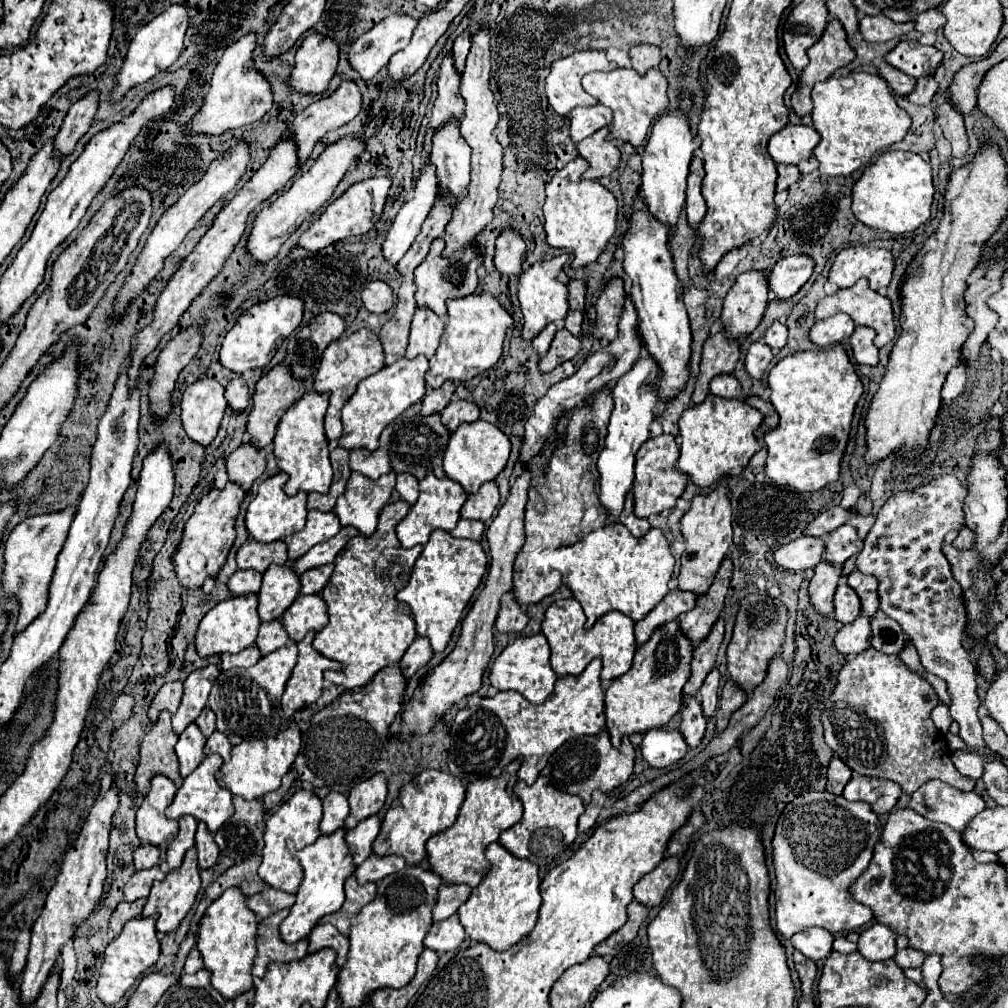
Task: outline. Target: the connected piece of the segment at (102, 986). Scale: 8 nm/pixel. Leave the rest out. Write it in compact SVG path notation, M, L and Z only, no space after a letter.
M133 918L123 926L121 934L105 948L103 966L97 978L97 996L103 1004L115 1004L135 984L135 980L149 970L159 958L159 940L153 918Z

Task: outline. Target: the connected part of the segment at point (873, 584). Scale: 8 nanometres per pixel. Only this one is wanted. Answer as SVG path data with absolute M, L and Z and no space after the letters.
M853 570L847 576L847 584L857 592L857 596L861 600L861 616L871 618L879 608L879 604L877 604L877 580L873 576L867 576L867 574Z

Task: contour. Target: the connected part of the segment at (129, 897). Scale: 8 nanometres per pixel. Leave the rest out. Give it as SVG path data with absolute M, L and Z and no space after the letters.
M153 866L149 870L139 870L135 872L129 882L125 884L123 892L125 892L125 900L127 902L135 902L139 898L147 898L149 896L149 888L155 880L165 880L165 872L159 866Z

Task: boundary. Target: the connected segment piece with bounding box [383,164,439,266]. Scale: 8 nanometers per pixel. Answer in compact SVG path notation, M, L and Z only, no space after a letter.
M427 164L415 184L411 200L403 204L383 242L383 258L387 264L397 266L397 262L405 256L405 252L413 244L429 208L433 206L433 200L437 196L437 184L439 180L435 168L433 164Z

